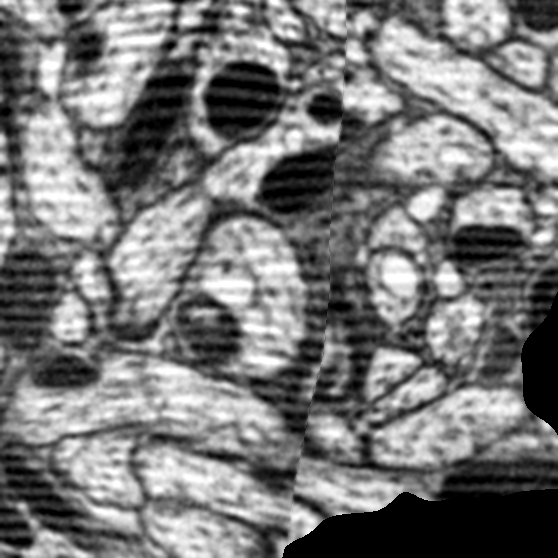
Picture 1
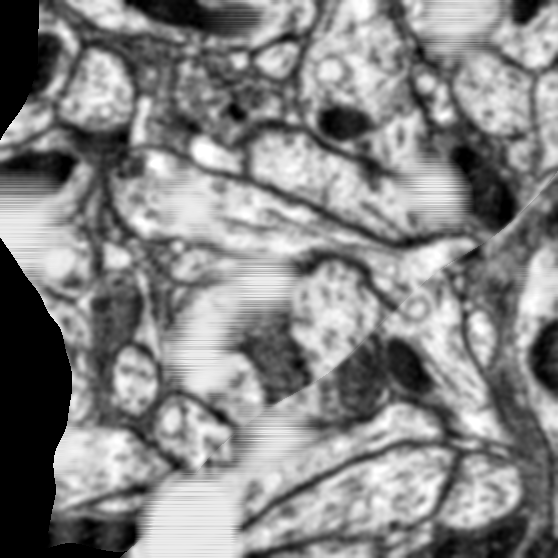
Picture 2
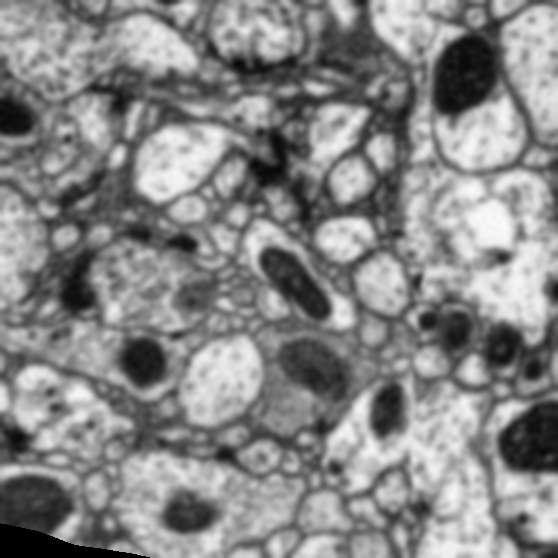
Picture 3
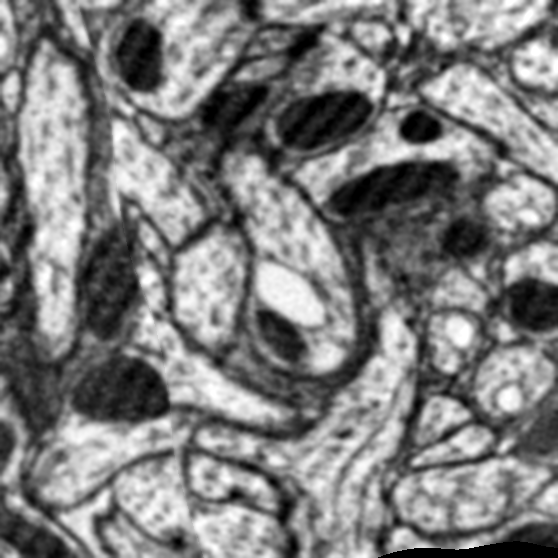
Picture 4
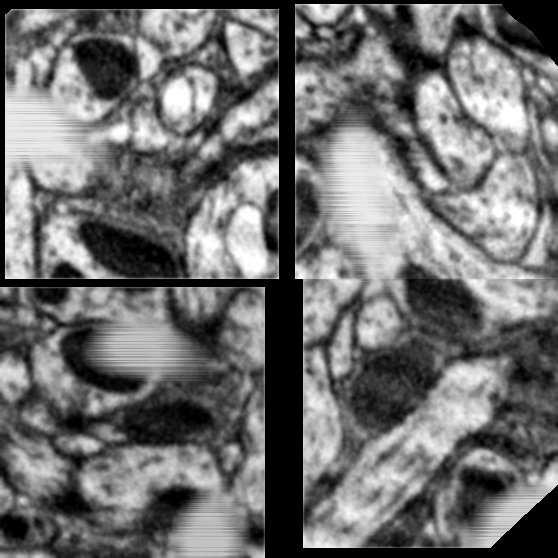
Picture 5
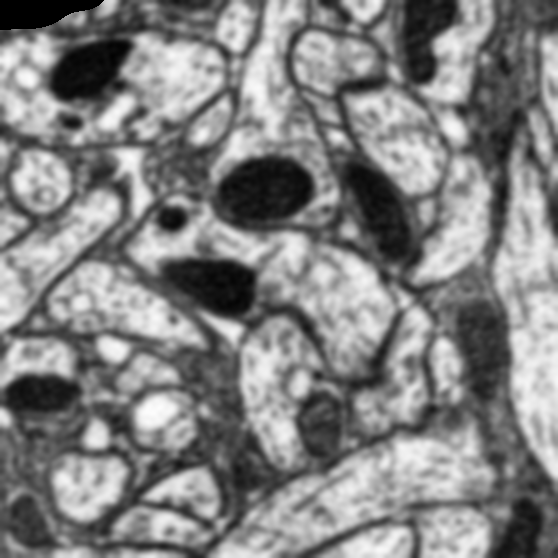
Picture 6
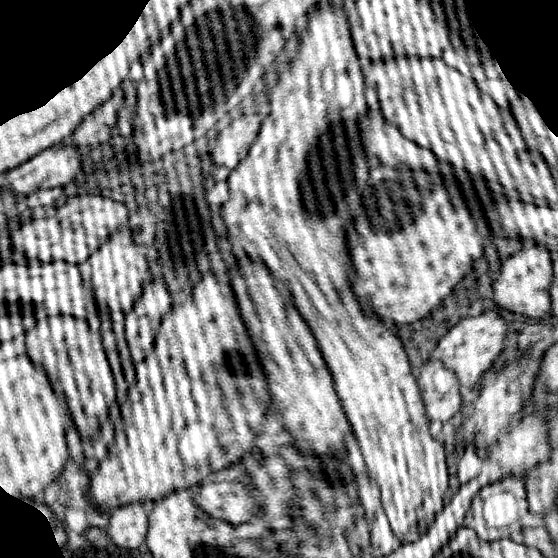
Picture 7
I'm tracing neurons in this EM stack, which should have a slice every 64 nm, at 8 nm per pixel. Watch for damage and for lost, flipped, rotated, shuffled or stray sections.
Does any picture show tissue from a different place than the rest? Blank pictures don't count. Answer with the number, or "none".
3

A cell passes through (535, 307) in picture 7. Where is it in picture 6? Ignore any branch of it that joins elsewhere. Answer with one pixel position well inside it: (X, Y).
(192, 489)

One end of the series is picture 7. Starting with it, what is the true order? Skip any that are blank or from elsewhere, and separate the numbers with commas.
7, 2, 6, 1, 5, 4

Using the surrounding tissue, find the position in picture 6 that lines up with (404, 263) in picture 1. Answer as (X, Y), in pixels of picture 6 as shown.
(145, 402)

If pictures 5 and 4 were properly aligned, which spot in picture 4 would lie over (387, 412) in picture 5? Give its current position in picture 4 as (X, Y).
(94, 267)

